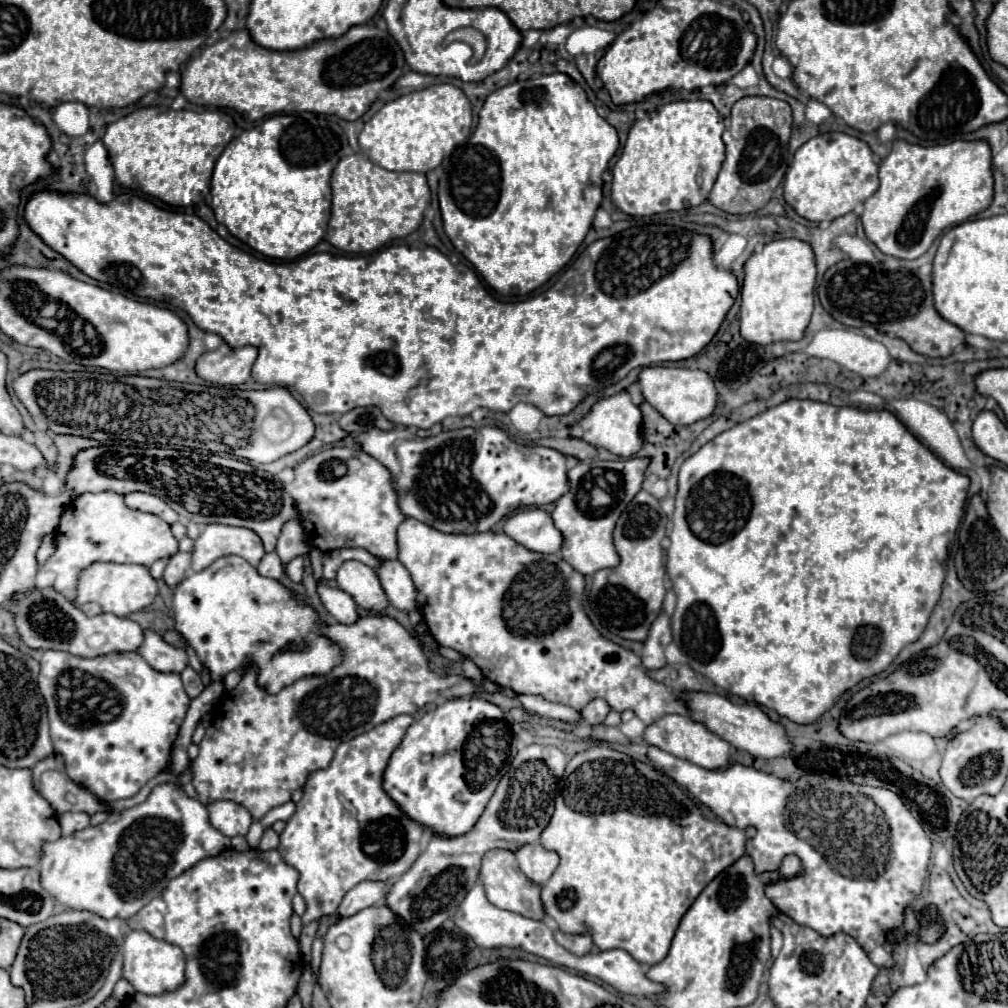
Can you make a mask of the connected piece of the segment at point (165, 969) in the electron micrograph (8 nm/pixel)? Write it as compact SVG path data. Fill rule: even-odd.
M131 931L121 947L123 953L123 977L133 985L137 993L161 995L175 991L185 983L185 955L179 947L159 941L145 931Z

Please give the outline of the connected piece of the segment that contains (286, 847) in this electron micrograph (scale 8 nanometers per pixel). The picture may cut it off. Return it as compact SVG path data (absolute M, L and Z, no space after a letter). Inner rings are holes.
M399 715L389 719L375 729L341 743L335 751L335 757L327 769L319 769L311 773L303 799L297 803L293 817L287 821L283 833L279 835L279 855L283 861L299 871L297 891L307 903L307 911L303 915L303 923L315 921L323 915L333 915L343 901L345 893L361 881L379 879L387 881L391 877L399 877L415 863L419 857L419 839L423 835L423 827L411 821L383 791L381 775L389 763L391 753L401 743L407 727L413 723L411 715Z

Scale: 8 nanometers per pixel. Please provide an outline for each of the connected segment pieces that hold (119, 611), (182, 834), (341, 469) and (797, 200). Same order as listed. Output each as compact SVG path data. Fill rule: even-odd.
M91 563L91 567L83 569L77 579L75 605L83 605L95 601L103 607L105 613L113 613L117 617L127 617L133 611L141 611L153 603L157 595L157 581L149 575L149 569L143 565L117 565L117 563Z
M163 783L141 805L113 813L97 827L43 843L39 875L43 889L69 909L85 909L103 919L129 919L159 895L169 879L229 847L231 839L209 825L203 803L189 799L175 783Z
M349 447L325 449L297 463L295 479L285 489L297 503L305 533L321 551L363 547L375 557L397 559L395 531L405 515L397 507L391 473L371 455Z
M823 133L801 145L783 181L785 201L807 221L837 219L851 213L857 203L863 203L879 187L877 165L869 145L845 133Z

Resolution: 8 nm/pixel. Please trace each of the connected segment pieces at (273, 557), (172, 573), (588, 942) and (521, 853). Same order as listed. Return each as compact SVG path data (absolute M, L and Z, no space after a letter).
M265 553L265 557L257 565L257 571L259 571L259 575L271 577L271 579L283 579L285 577L285 571L283 571L283 565L281 565L277 553Z
M177 553L169 559L167 567L165 567L165 573L163 573L163 581L169 585L169 587L175 587L187 573L189 569L189 563L191 563L191 557L189 553Z
M555 931L555 939L559 945L563 945L567 951L571 951L575 955L585 955L593 949L593 939L587 933L571 935L571 933L563 933L563 931Z
M539 843L523 845L515 851L519 869L531 879L535 885L543 885L559 865L559 857L553 851L545 851Z

